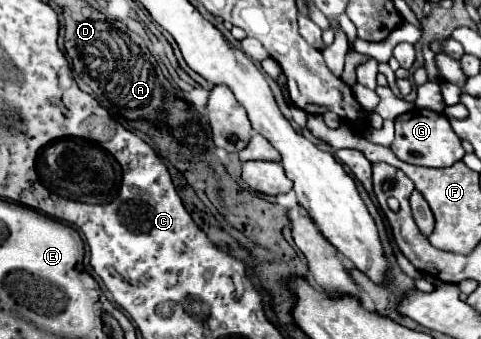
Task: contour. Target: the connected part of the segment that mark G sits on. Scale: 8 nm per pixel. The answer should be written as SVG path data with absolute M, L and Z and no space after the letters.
M413 108L397 118L395 140L393 140L391 148L403 162L417 164L417 166L429 166L429 168L451 166L465 156L461 140L453 132L447 116L433 112L433 110L421 110L421 108Z

